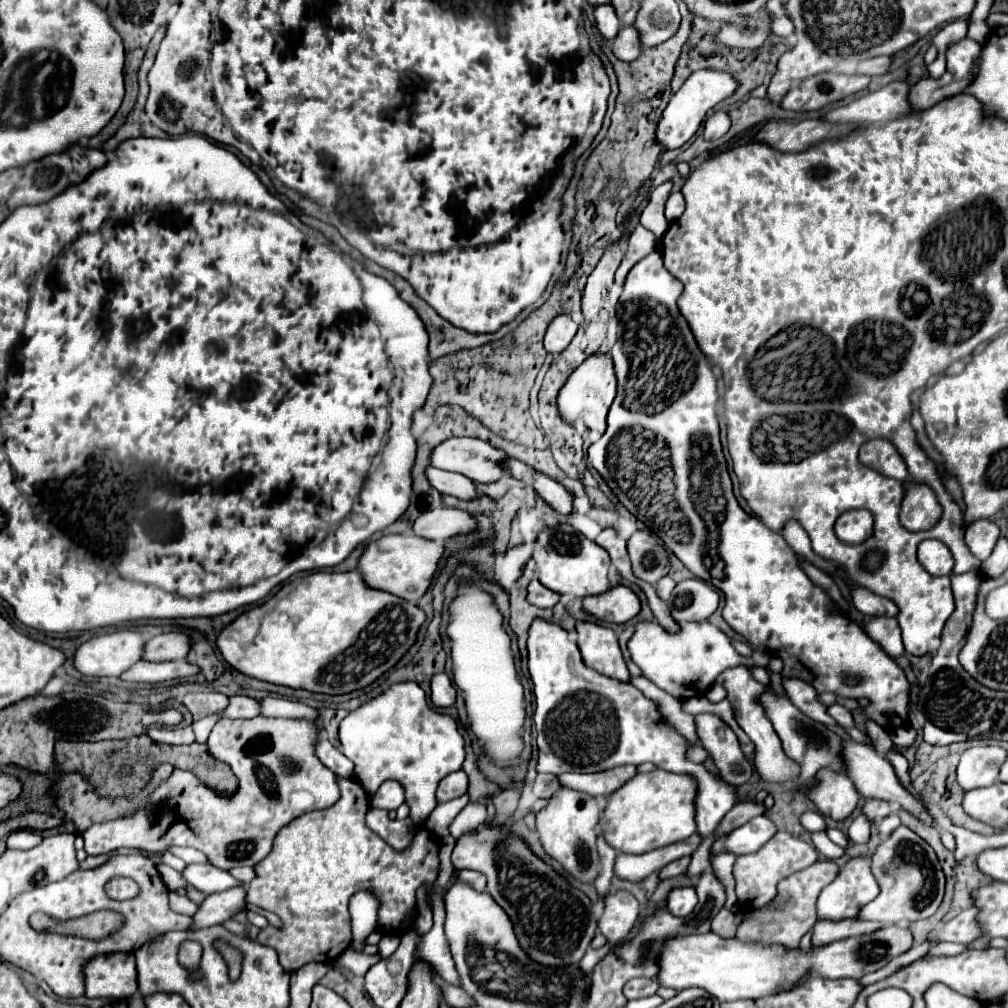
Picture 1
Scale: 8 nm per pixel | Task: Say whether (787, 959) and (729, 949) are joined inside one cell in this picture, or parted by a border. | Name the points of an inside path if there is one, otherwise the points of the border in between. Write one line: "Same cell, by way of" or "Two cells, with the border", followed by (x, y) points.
Same cell, by way of (758, 959)

